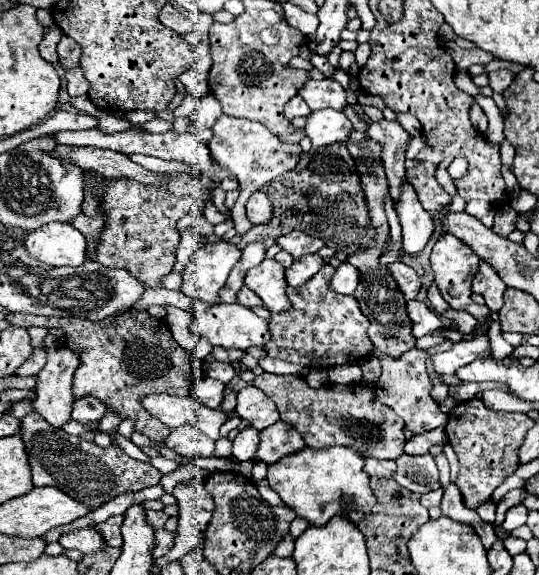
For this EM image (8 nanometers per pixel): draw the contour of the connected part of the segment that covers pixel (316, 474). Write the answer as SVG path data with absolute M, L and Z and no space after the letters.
M306 446L300 452L288 454L270 464L266 478L282 502L312 526L324 526L332 516L344 516L352 518L352 522L360 522L376 500L368 484L368 474L364 474L364 458L350 446L326 446L322 450Z

